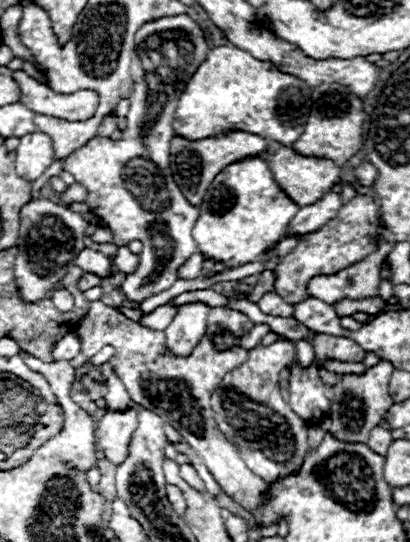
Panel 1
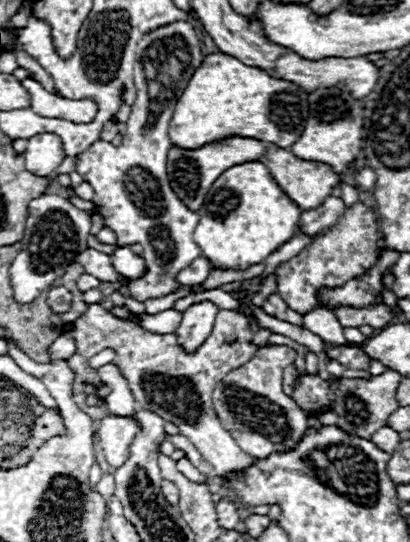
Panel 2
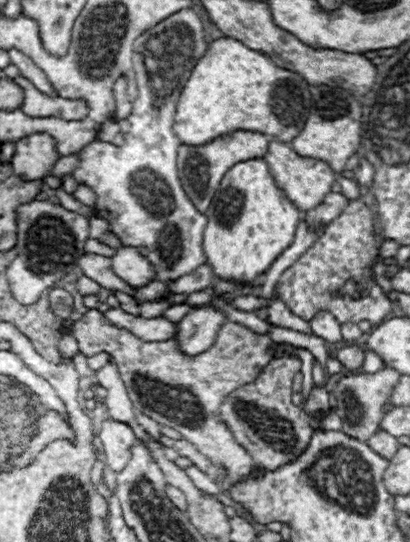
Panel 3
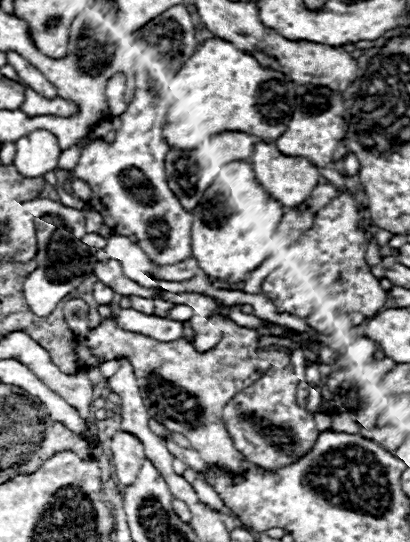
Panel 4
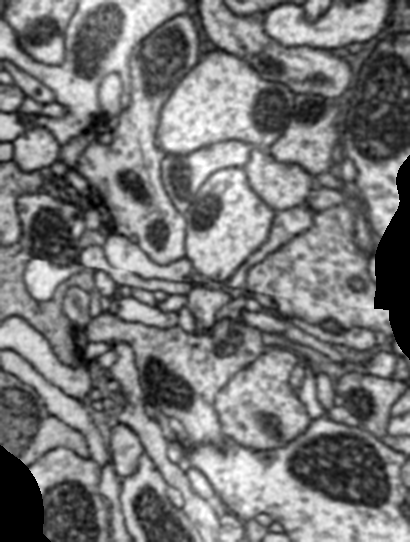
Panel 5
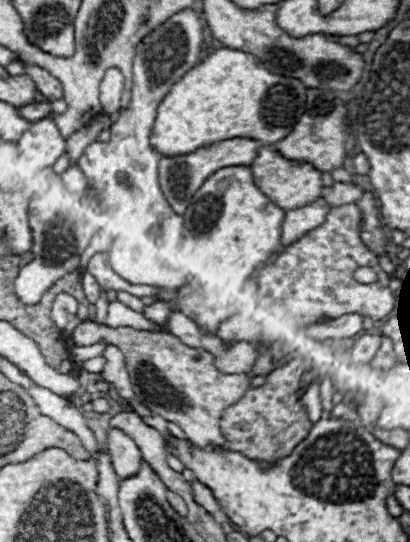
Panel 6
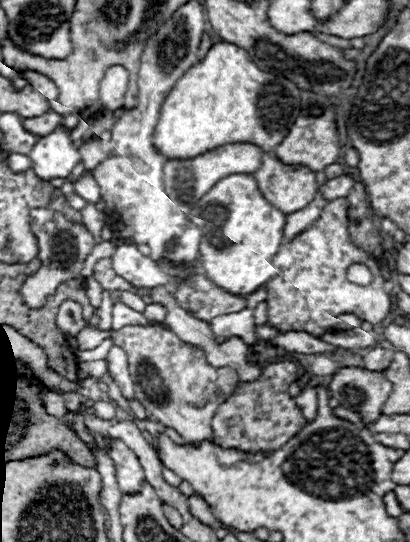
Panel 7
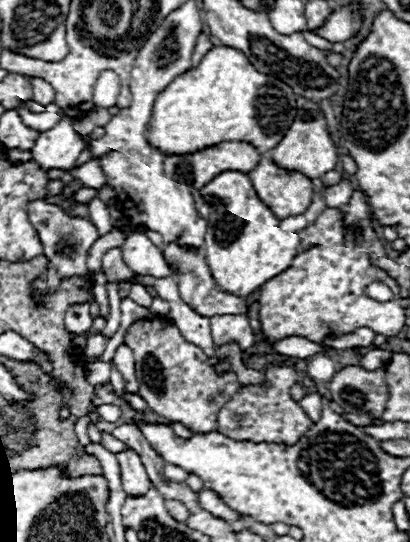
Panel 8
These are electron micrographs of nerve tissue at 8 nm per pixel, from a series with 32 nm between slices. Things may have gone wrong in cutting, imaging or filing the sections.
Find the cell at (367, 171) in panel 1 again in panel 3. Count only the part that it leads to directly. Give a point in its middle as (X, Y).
(365, 174)

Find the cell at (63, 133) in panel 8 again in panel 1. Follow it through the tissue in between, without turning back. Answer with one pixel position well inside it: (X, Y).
(34, 156)

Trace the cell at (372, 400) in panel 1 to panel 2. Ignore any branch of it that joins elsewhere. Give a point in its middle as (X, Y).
(362, 403)

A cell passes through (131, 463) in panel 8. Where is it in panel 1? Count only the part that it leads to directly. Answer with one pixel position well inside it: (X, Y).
(115, 429)

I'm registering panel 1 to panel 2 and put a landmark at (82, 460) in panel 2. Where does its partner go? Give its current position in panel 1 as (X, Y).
(81, 460)

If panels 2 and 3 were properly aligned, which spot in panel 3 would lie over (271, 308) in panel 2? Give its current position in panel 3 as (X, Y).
(278, 316)

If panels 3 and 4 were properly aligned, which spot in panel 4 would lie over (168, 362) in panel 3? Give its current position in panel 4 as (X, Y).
(181, 363)

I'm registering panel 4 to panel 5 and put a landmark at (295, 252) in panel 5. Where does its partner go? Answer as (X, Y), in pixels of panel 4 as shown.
(300, 248)

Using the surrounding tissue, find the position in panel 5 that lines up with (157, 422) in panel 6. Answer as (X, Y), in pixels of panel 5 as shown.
(160, 418)

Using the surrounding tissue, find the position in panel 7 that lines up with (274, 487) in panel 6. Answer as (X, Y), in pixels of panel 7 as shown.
(267, 482)

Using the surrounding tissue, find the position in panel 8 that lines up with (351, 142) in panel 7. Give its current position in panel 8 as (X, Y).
(346, 151)

